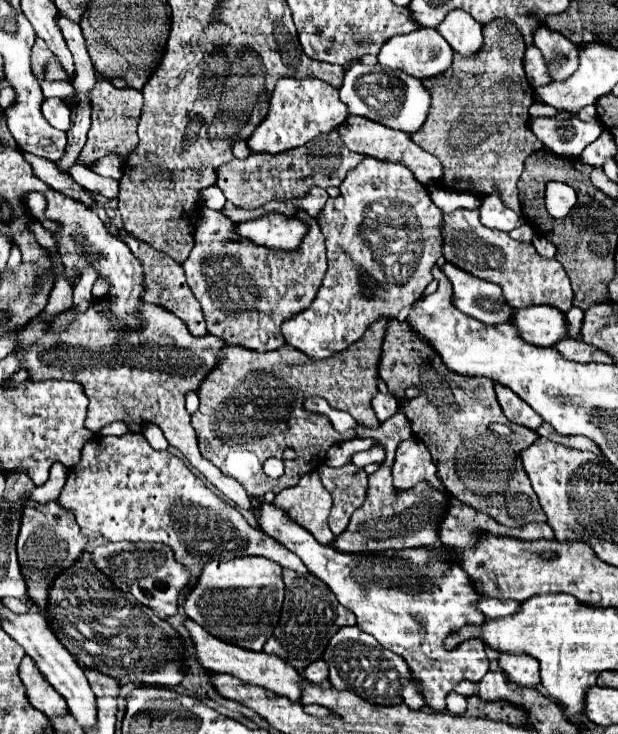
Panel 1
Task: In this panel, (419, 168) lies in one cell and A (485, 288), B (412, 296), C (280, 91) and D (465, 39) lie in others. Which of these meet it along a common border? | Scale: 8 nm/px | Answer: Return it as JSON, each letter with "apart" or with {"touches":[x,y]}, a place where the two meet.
{"A":"apart","B":{"touches":[400,161]},"C":{"touches":[342,122]},"D":"apart"}

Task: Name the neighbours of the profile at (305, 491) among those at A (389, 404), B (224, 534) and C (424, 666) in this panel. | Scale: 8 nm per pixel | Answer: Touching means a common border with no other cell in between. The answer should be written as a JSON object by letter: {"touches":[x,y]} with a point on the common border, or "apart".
{"A":"apart","B":"apart","C":{"touches":[299,525]}}

